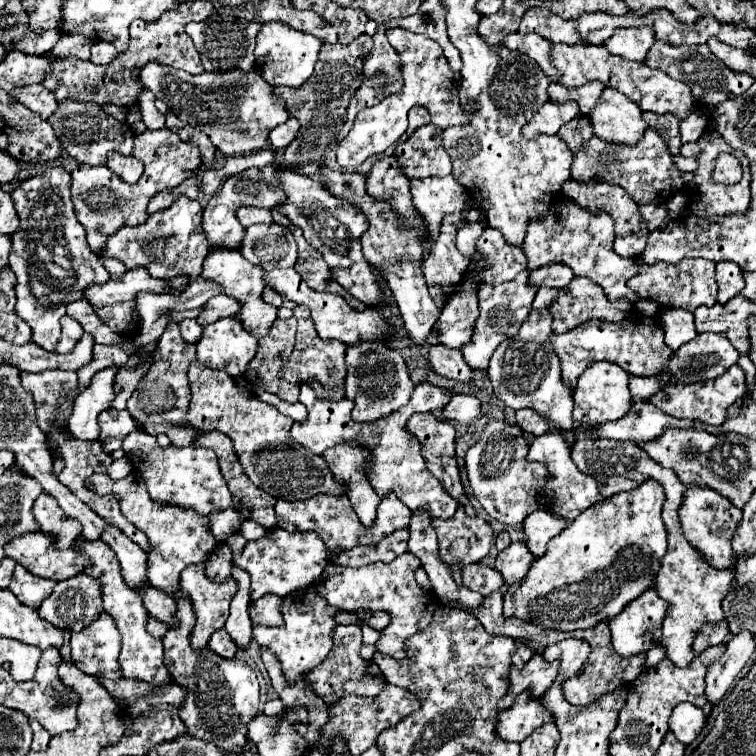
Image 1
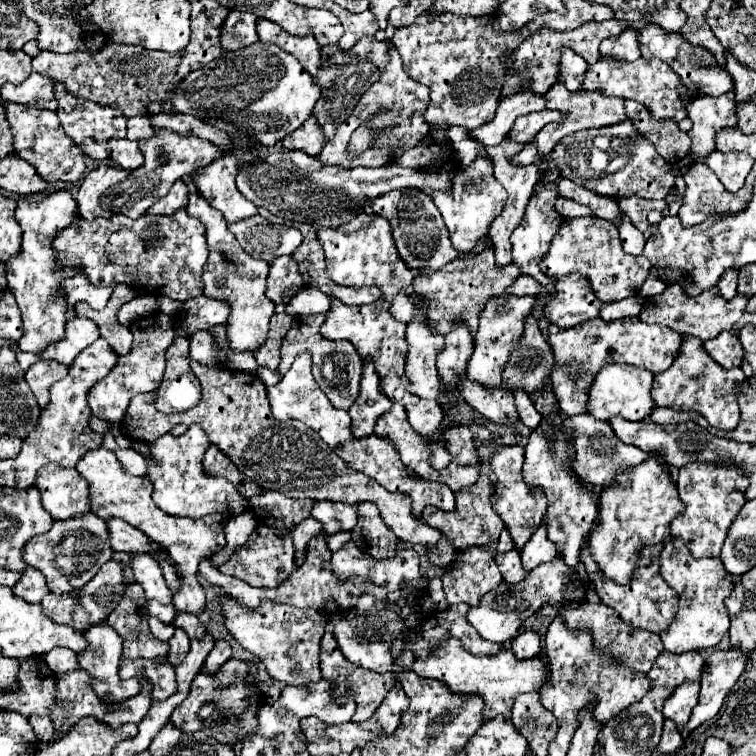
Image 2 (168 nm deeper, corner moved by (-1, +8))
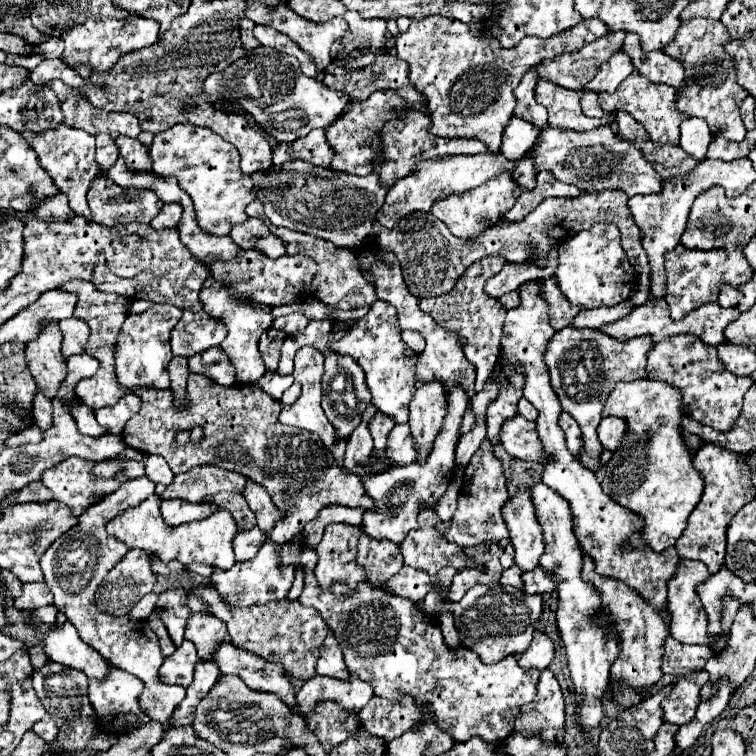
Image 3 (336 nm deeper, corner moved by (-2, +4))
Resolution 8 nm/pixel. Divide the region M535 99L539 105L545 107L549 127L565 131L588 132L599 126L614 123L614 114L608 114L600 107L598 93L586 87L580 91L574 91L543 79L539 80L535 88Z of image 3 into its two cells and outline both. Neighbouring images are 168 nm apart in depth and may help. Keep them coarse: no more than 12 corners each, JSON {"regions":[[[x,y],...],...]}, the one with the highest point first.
{"regions":[[[539,80],[535,99],[549,127],[588,132],[614,114],[585,116],[578,91]],[[584,87],[578,91],[585,116],[603,118],[598,93]]]}

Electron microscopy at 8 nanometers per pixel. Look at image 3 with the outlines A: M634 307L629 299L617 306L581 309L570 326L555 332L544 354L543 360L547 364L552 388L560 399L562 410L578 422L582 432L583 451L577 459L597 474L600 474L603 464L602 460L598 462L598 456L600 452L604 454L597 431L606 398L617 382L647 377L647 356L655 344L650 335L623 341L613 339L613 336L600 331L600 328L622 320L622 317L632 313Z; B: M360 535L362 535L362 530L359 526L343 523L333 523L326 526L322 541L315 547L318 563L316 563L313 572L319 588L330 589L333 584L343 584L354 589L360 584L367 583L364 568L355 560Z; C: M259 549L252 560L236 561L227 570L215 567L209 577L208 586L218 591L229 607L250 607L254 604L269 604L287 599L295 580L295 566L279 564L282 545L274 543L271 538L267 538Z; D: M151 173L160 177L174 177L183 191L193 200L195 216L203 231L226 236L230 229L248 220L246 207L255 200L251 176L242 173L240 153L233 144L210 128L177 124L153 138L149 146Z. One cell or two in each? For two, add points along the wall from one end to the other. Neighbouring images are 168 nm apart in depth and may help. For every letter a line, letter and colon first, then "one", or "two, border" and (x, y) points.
A: two, border (570, 325), (578, 328), (596, 327), (599, 329)
B: one
C: one
D: one

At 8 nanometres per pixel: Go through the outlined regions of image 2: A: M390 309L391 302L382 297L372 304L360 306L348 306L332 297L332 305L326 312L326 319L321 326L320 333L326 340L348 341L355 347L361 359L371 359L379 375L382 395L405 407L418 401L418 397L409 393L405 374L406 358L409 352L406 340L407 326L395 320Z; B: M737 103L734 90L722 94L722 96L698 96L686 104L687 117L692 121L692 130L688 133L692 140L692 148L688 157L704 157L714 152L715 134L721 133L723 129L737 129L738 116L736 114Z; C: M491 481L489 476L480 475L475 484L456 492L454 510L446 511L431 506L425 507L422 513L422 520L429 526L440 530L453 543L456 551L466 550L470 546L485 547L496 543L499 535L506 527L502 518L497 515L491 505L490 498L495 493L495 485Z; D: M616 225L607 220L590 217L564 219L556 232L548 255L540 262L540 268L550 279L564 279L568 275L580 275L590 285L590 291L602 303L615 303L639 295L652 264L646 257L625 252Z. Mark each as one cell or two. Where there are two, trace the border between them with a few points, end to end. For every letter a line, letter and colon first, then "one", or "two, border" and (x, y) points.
A: one
B: one
C: one
D: one

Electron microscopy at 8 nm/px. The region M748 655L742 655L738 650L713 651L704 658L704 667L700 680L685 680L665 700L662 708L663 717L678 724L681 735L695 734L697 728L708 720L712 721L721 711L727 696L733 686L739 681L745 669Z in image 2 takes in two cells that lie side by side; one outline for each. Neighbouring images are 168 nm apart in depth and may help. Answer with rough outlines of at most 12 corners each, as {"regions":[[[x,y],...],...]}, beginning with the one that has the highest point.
{"regions":[[[713,651],[704,658],[701,689],[681,735],[695,734],[721,711],[748,655]],[[685,680],[665,700],[663,717],[686,724],[700,680]]]}

